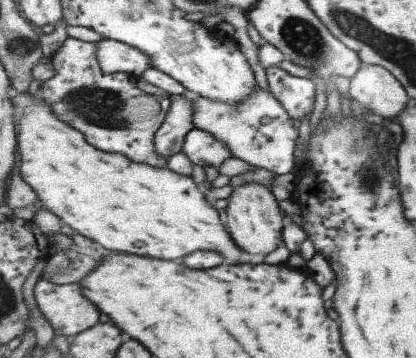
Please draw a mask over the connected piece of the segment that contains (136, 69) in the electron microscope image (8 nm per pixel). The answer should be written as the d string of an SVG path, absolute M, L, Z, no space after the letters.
M103 39L98 42L98 57L106 73L126 72L143 75L152 67L150 56L123 41Z

